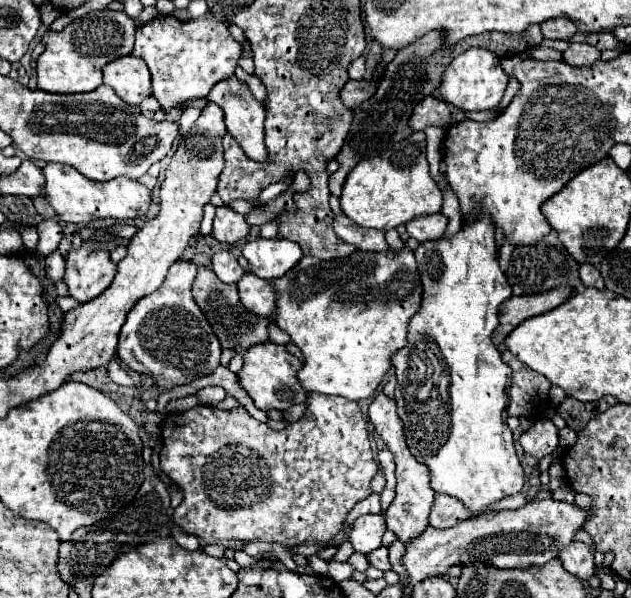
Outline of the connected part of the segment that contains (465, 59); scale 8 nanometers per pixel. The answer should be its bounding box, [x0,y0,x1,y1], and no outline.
[439,48,509,110]

